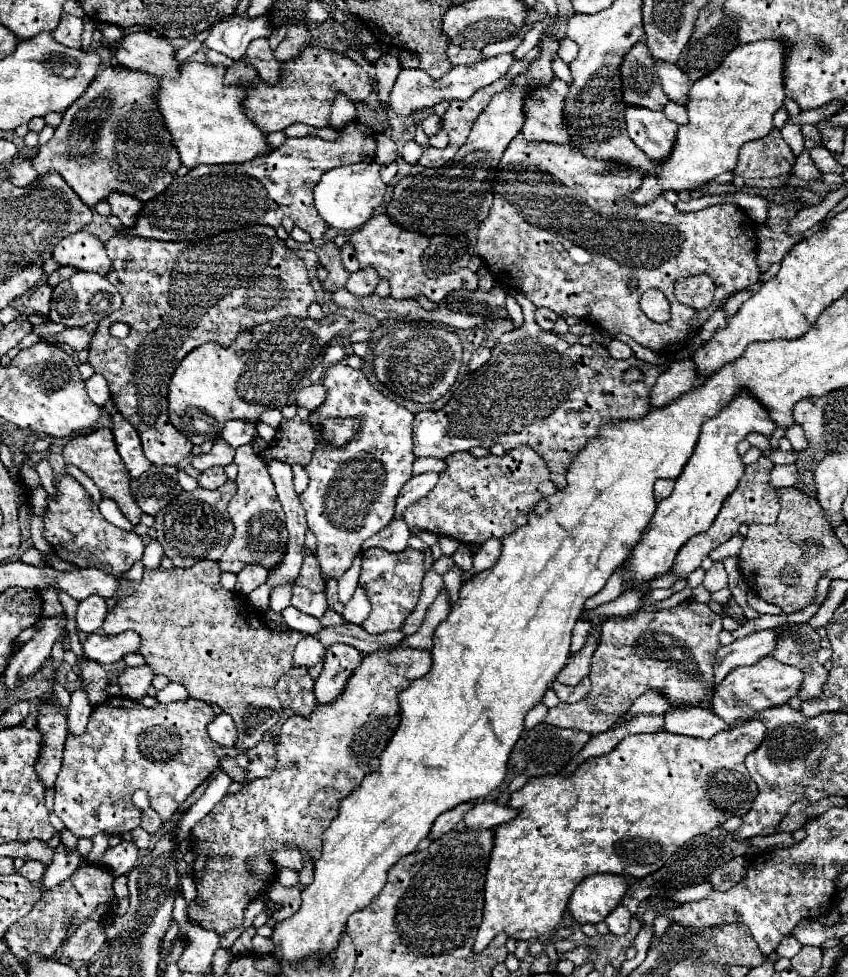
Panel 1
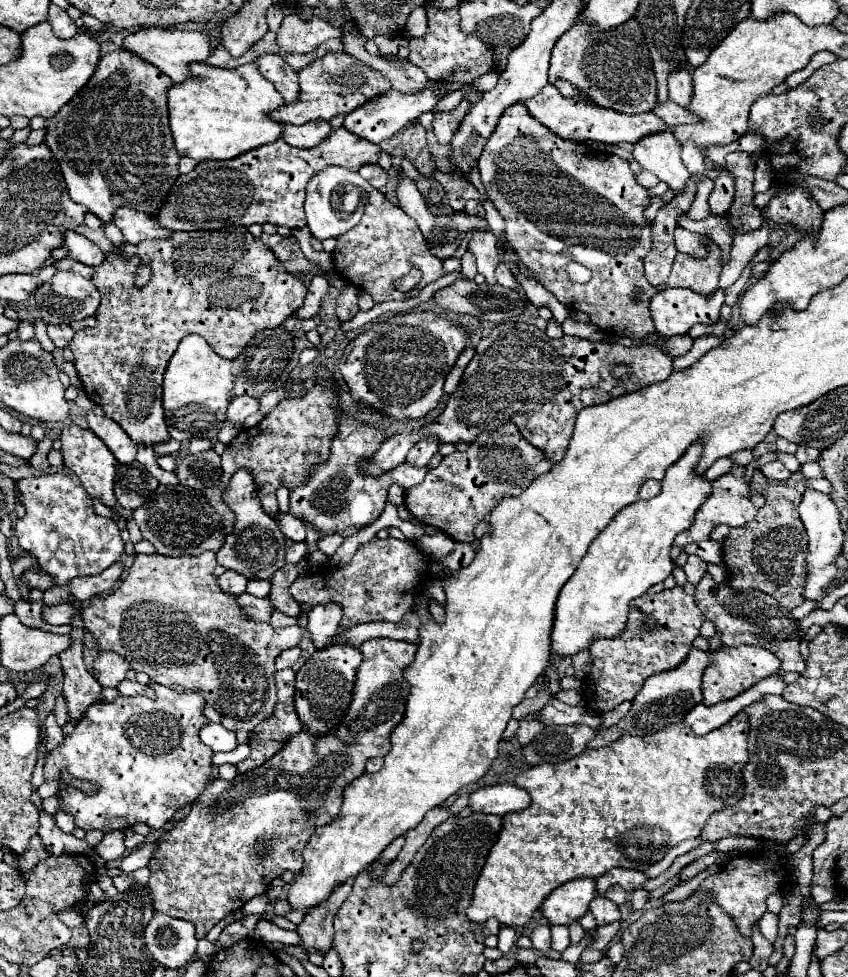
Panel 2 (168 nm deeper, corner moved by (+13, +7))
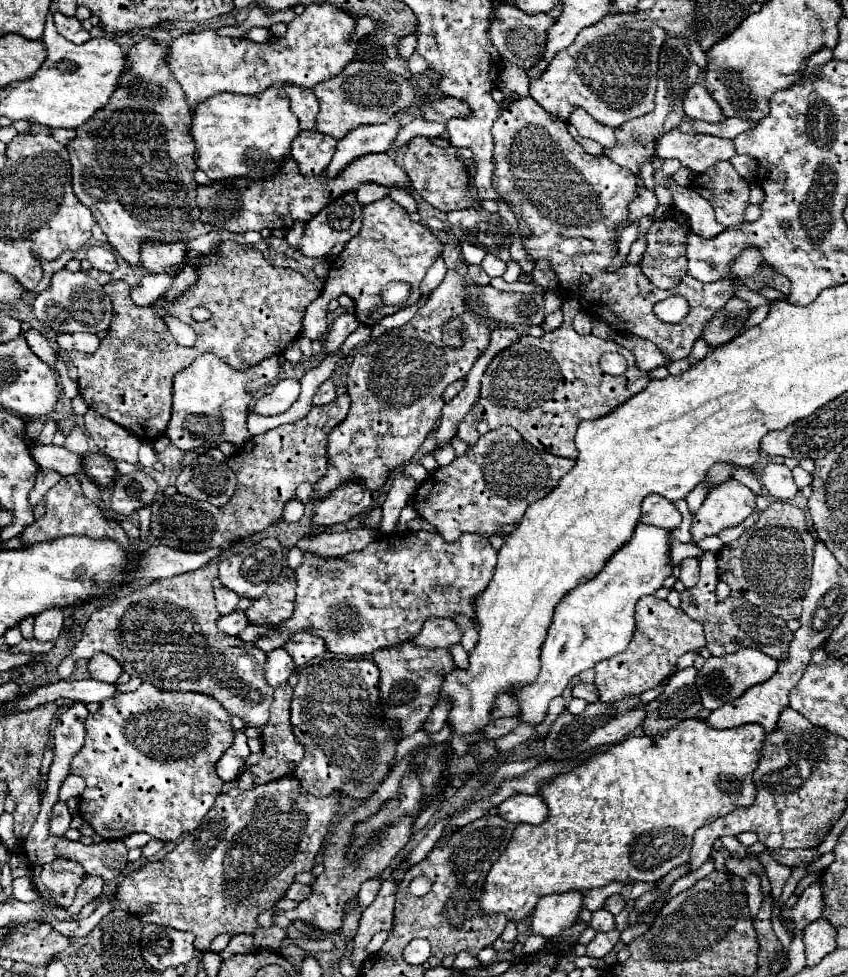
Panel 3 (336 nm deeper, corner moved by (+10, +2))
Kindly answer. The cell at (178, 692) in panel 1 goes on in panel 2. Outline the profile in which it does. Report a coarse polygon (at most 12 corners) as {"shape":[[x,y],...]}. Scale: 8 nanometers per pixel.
{"shape":[[124,679],[116,689],[128,697],[146,693],[148,685]]}

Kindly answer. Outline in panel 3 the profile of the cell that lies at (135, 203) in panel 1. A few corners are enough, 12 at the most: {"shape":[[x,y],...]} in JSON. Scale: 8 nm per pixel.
{"shape":[[143,244],[143,268],[161,272],[185,262],[185,244]]}

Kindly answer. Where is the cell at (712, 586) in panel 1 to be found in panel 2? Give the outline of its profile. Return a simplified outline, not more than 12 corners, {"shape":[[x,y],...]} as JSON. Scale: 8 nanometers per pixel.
{"shape":[[688,555],[684,565],[688,583],[696,585],[706,573],[706,563]]}

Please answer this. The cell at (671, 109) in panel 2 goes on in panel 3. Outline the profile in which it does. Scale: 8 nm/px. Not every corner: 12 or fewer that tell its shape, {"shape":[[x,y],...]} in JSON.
{"shape":[[727,118],[721,124],[691,120],[701,134],[735,138],[753,122]]}

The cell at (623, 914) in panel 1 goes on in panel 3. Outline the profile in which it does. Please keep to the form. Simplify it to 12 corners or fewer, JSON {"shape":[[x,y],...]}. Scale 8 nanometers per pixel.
{"shape":[[605,908],[595,910],[591,928],[609,932],[615,916]]}

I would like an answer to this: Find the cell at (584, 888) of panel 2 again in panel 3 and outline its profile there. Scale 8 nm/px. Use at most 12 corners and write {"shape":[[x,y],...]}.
{"shape":[[581,892],[539,900],[531,932],[557,938],[581,912]]}

